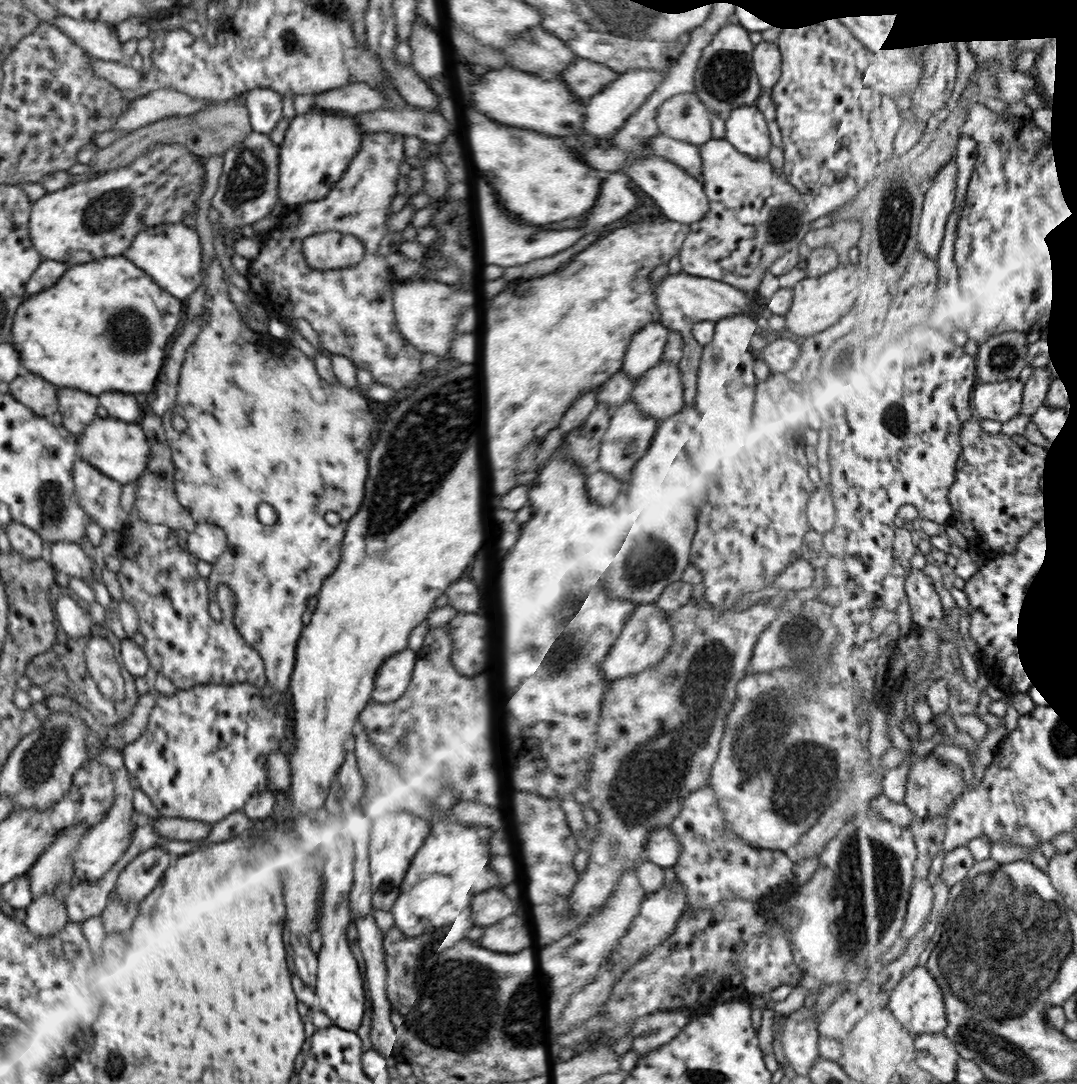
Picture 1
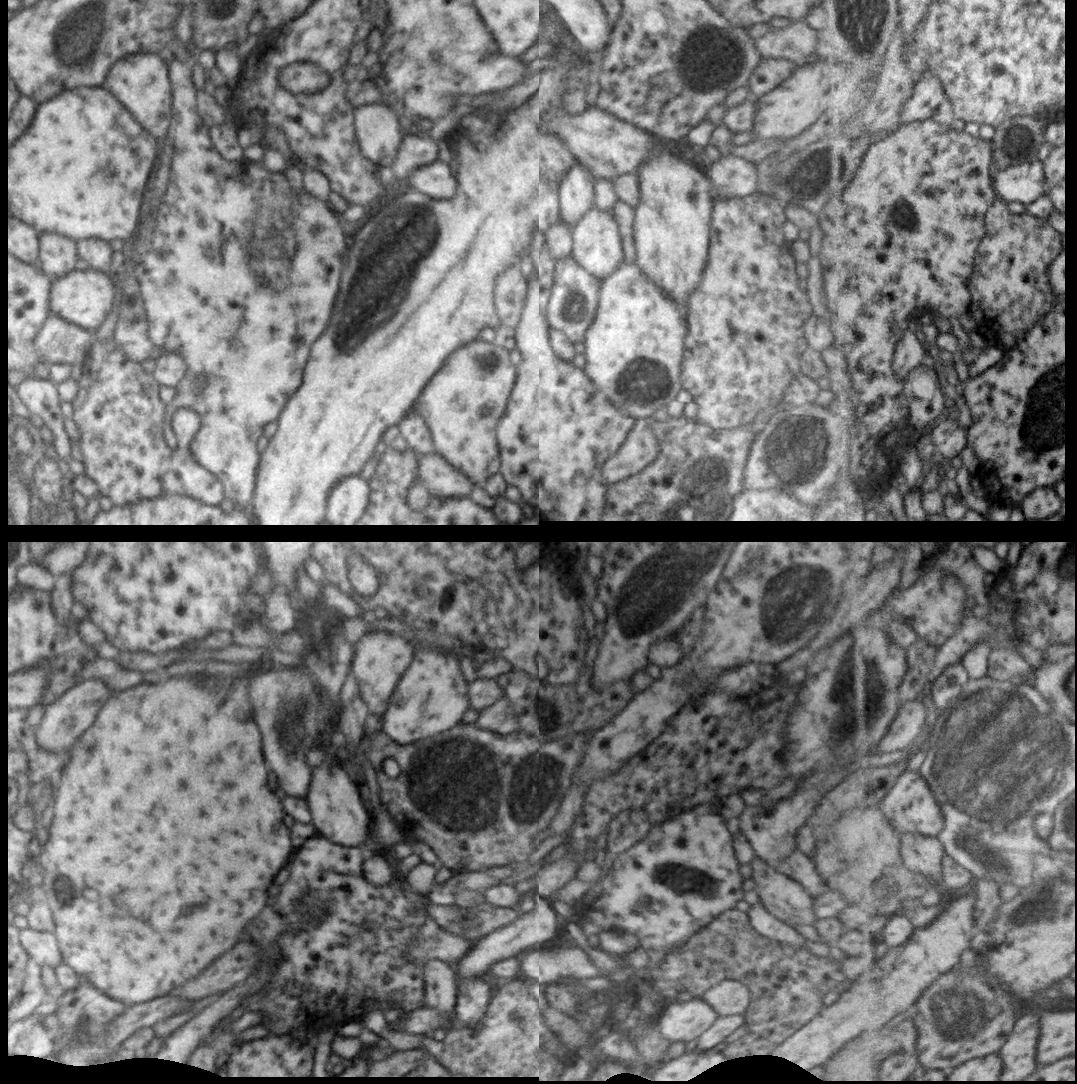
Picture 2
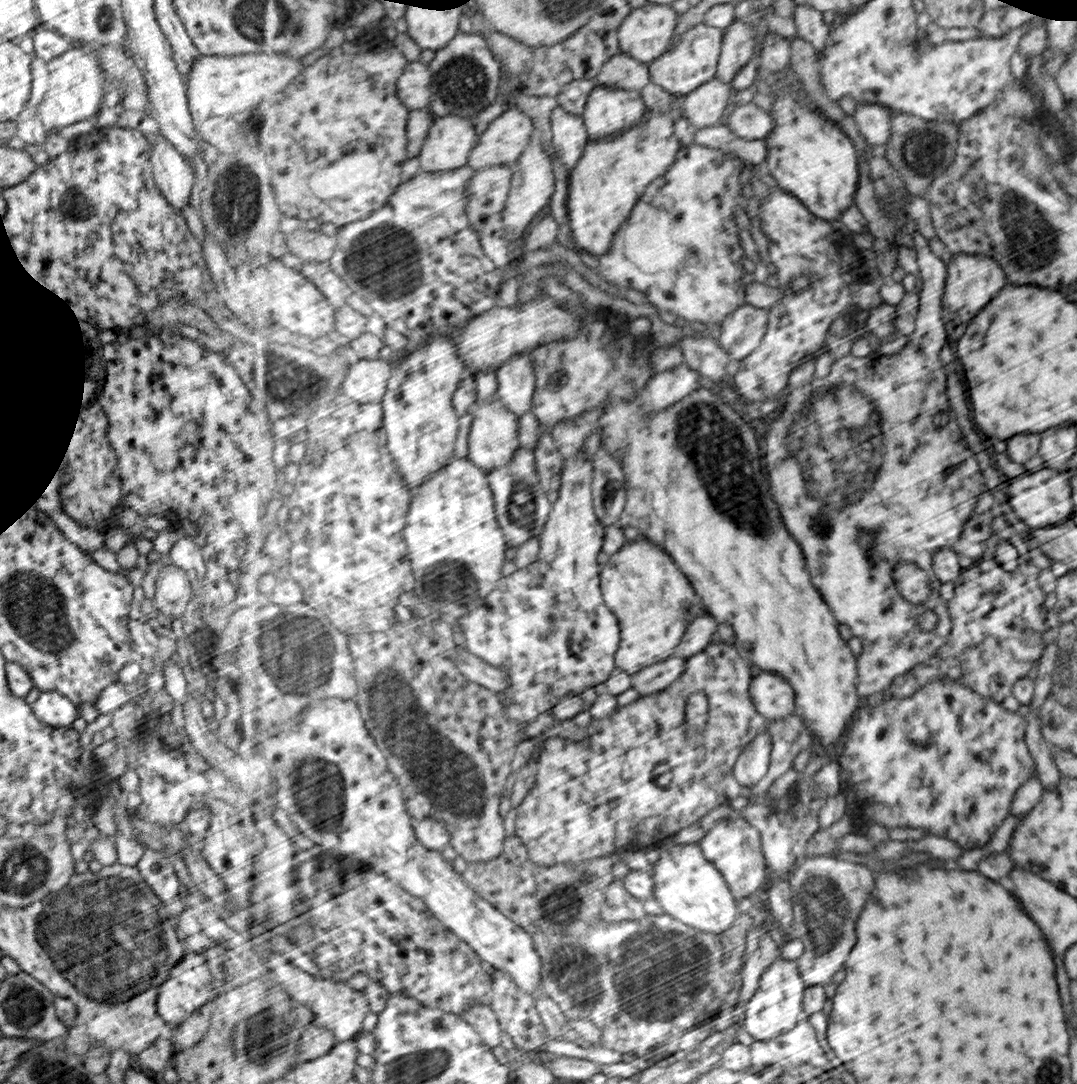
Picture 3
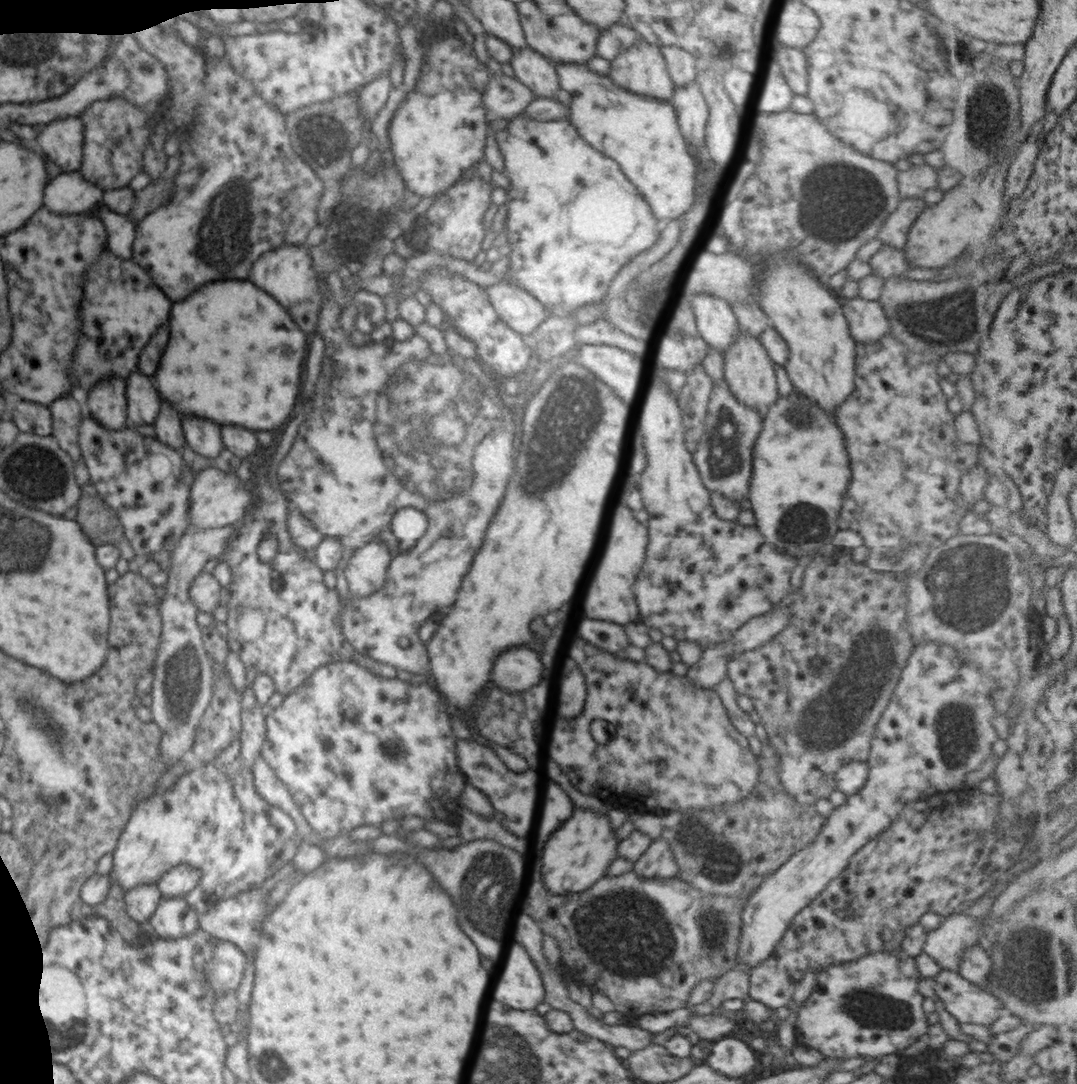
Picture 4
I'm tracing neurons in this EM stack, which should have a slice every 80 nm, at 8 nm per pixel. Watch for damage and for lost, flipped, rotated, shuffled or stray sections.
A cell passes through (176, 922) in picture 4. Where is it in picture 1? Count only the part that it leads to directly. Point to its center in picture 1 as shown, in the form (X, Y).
(46, 916)

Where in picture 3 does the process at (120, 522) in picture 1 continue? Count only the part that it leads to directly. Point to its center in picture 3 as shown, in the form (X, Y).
(1065, 543)

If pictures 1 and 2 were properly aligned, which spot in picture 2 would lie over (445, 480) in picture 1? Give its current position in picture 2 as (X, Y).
(400, 306)

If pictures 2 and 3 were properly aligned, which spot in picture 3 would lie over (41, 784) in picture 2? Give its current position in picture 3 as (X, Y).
(1072, 974)

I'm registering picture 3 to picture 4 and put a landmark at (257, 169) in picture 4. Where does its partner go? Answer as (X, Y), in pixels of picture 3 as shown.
(986, 175)

